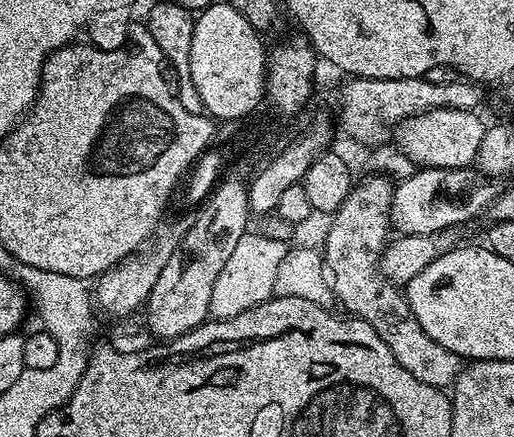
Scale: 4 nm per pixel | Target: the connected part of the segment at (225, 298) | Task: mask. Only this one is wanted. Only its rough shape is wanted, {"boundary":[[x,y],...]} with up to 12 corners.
{"boundary":[[246,232],[212,287],[210,317],[275,296],[287,242]]}

